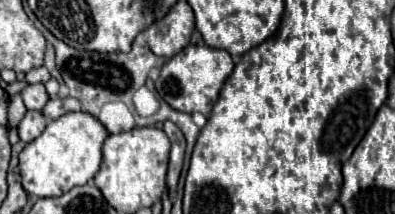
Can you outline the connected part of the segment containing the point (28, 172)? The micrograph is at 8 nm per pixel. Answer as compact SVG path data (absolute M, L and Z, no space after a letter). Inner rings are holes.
M72 111L46 125L42 135L20 153L22 187L36 197L58 197L76 185L88 183L100 169L106 127L90 113Z

